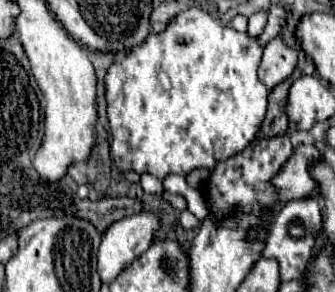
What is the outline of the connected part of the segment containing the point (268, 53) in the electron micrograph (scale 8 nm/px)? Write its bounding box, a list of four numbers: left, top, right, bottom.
[258,36,298,90]

